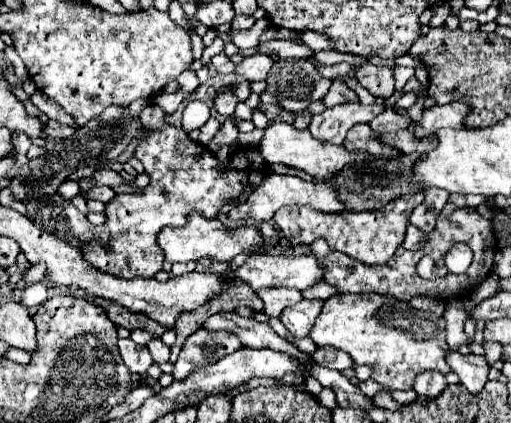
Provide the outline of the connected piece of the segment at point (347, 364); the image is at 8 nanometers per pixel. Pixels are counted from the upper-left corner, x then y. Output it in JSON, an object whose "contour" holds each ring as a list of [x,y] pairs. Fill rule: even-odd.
{"contour":[[[322,347],[316,349],[316,353],[312,355],[312,359],[328,369],[336,369],[336,371],[344,371],[354,367],[354,359],[350,359],[350,355],[346,355],[344,351],[336,349],[336,347]]]}

